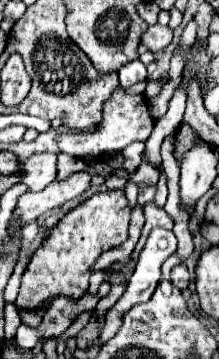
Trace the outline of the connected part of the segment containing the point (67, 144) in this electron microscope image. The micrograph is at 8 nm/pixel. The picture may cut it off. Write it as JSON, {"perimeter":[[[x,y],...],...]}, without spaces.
{"perimeter":[[[118,89],[110,97],[110,101],[104,103],[104,119],[94,133],[86,133],[86,131],[84,133],[58,133],[56,141],[62,153],[74,155],[74,157],[86,157],[86,155],[98,157],[108,151],[120,151],[134,141],[146,141],[146,137],[150,137],[152,133],[152,127],[154,127],[154,121],[148,115],[146,97],[126,95],[124,89]]]}

